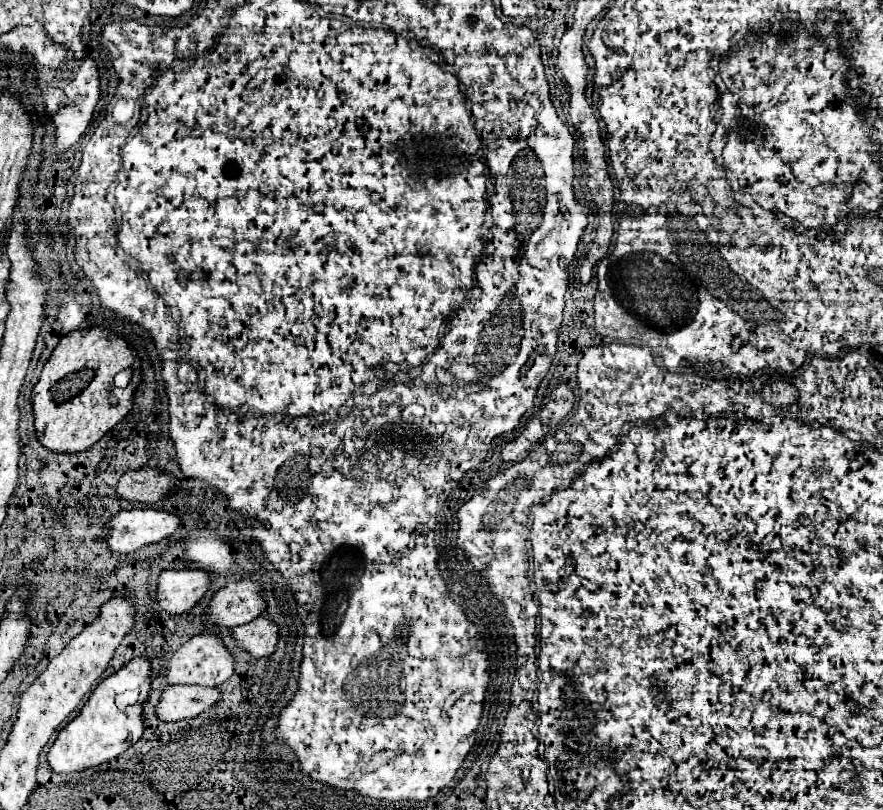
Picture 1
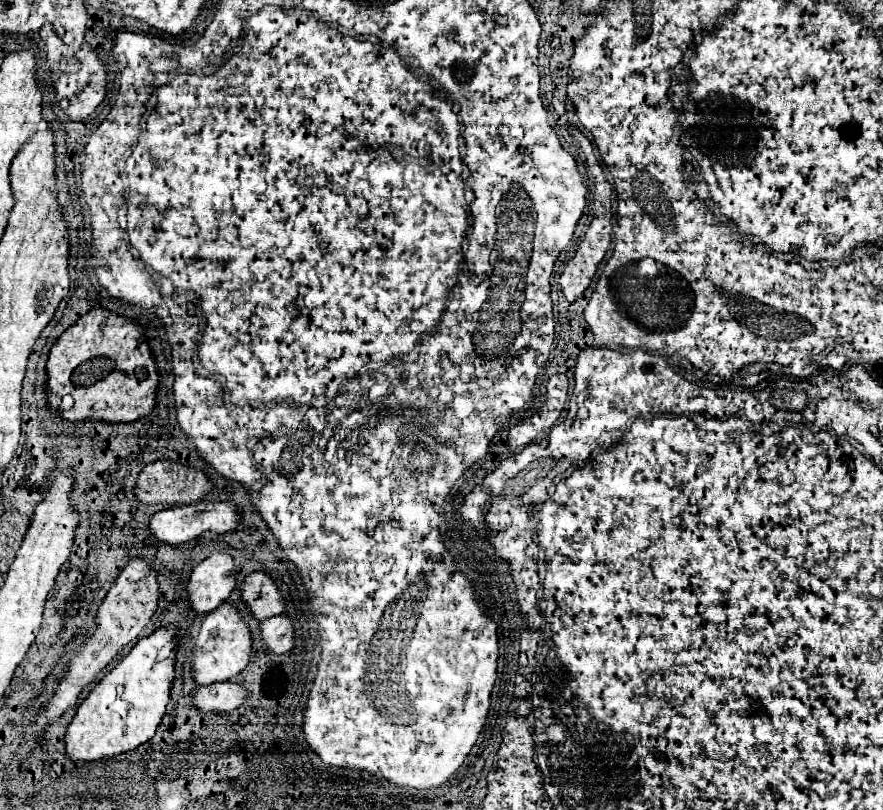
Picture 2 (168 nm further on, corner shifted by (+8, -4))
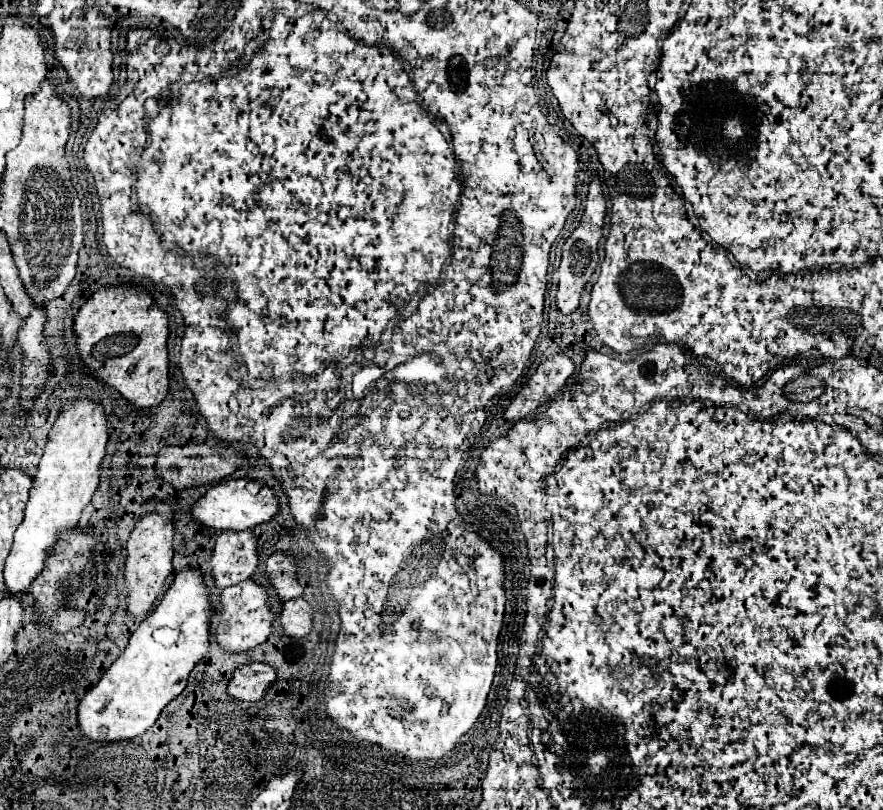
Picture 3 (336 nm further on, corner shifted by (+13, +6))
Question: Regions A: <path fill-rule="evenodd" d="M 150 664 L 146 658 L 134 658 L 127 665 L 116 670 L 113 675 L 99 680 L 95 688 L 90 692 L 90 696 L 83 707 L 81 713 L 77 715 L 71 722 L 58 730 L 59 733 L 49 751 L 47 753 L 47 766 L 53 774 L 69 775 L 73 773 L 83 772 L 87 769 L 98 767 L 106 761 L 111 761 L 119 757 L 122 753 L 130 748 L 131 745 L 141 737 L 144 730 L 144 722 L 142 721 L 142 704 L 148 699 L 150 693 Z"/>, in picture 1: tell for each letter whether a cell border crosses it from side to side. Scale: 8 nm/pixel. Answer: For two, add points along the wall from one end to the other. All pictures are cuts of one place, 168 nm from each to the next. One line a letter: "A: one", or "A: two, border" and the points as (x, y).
A: one

